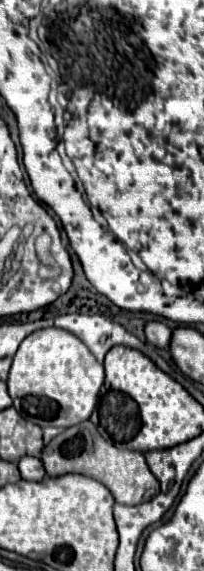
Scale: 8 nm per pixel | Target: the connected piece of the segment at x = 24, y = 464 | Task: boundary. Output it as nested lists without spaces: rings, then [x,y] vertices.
[[[22,457],[18,461],[18,469],[20,469],[22,479],[26,479],[26,481],[40,481],[46,477],[46,471],[38,457]]]

